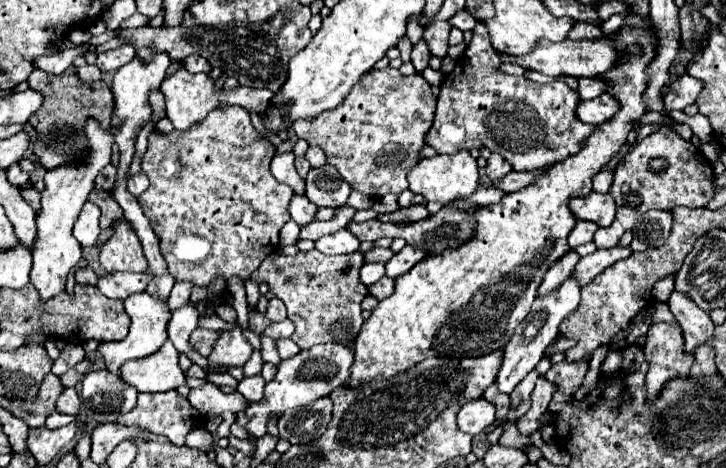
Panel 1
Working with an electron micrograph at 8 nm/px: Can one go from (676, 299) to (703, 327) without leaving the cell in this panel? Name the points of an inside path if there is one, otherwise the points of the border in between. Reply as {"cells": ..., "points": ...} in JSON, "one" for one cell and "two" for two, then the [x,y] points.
{"cells":"one","points":[[691,316]]}

